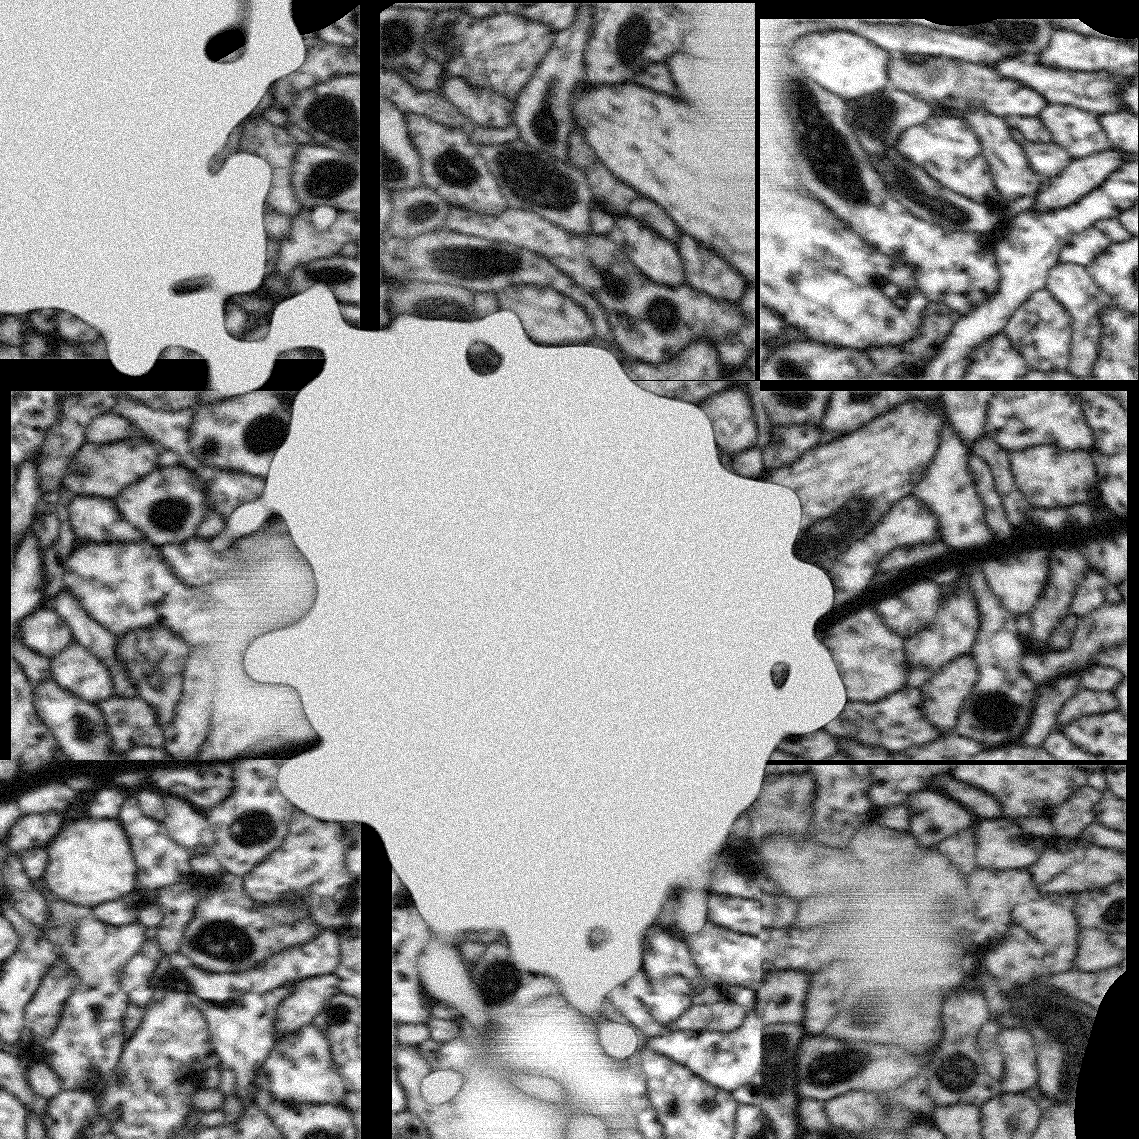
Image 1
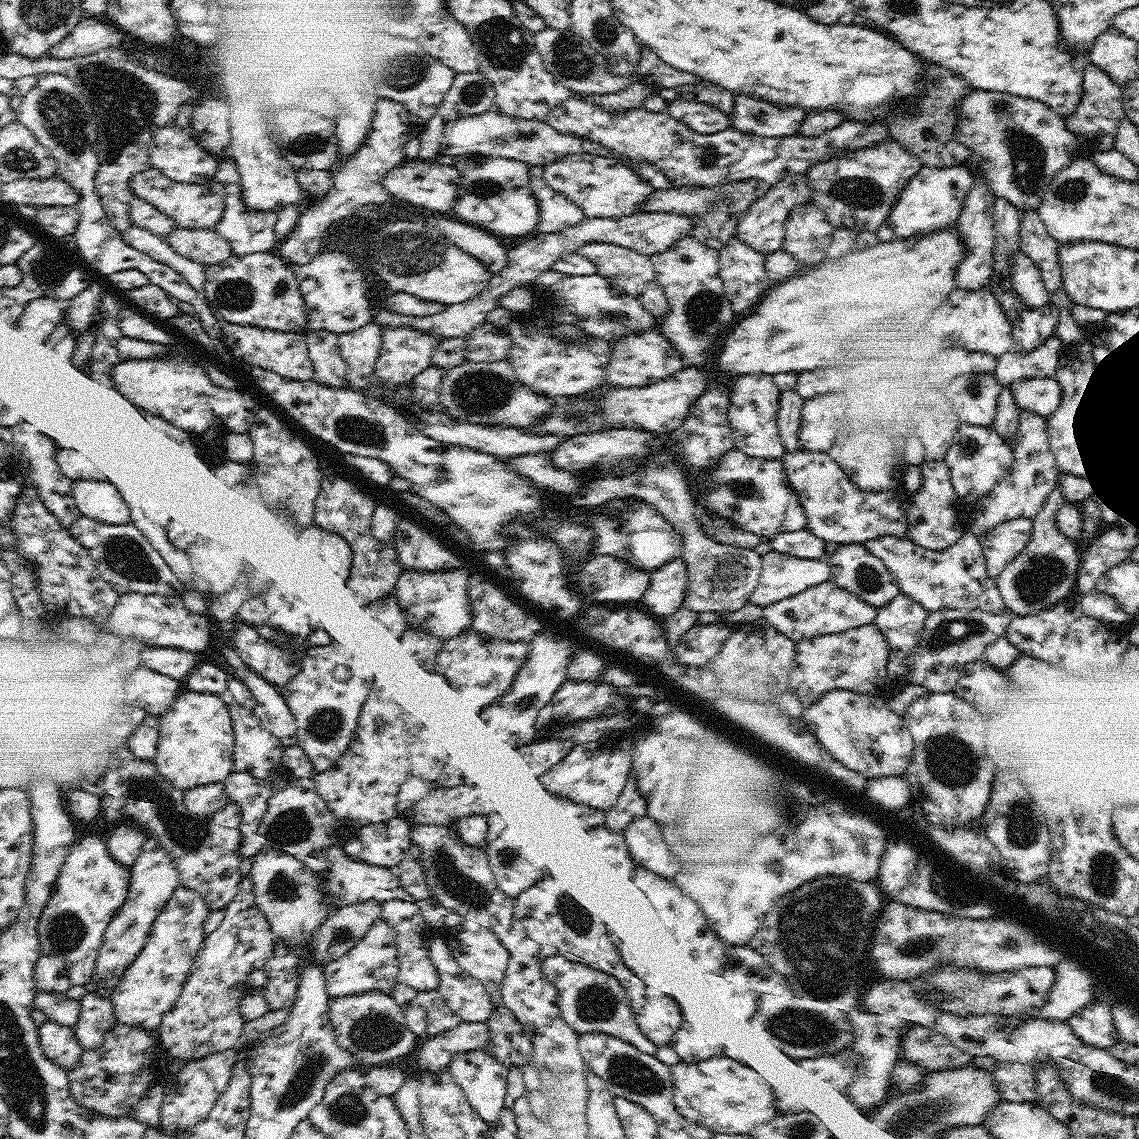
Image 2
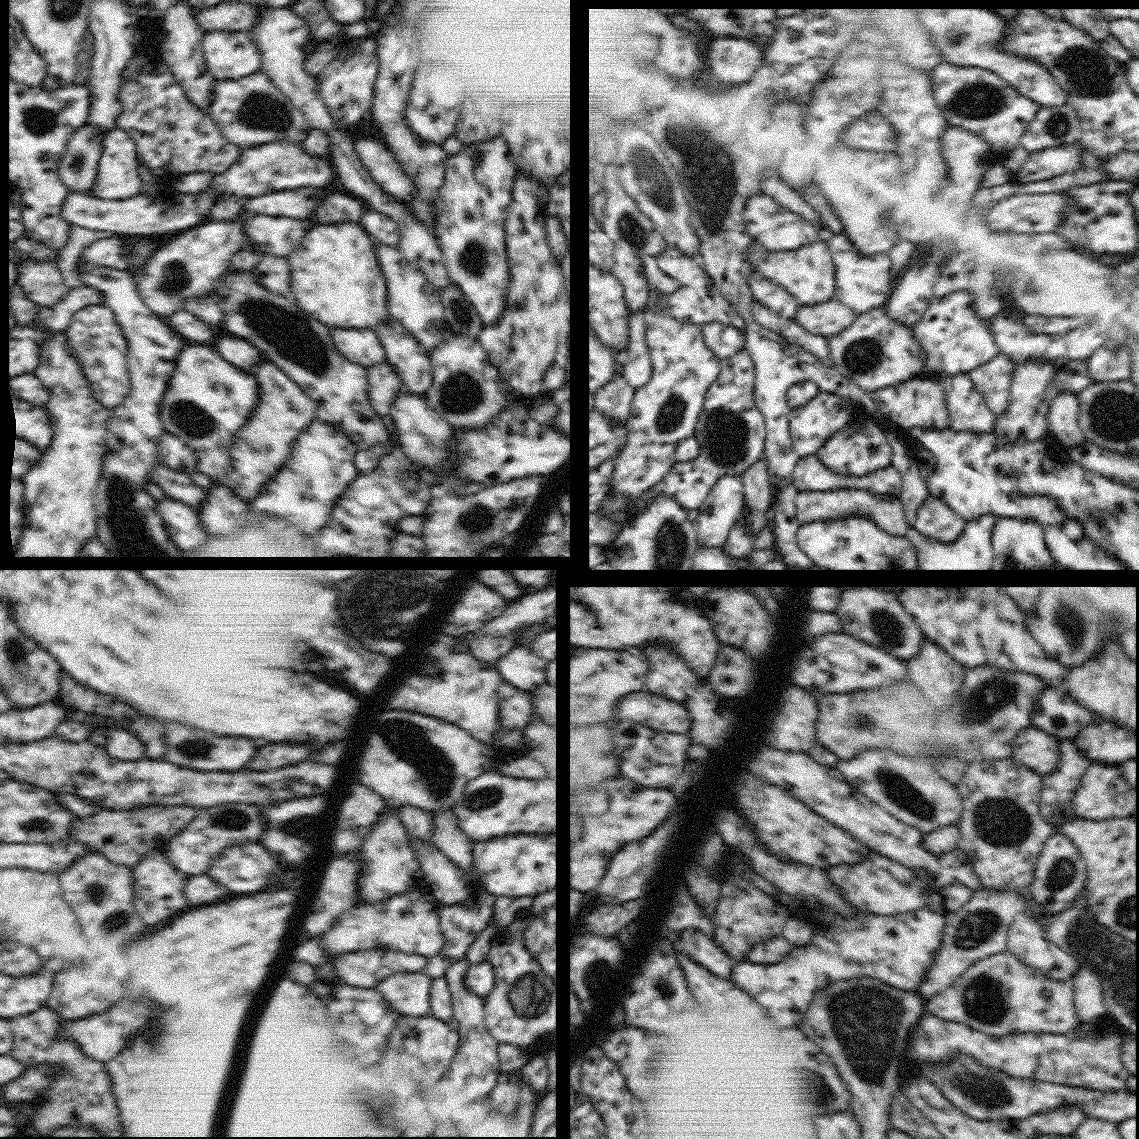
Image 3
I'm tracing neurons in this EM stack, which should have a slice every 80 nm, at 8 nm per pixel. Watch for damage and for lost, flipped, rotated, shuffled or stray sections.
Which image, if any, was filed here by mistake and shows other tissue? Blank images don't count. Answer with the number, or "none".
none

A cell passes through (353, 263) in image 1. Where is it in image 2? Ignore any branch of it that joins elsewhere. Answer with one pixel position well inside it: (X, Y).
(432, 187)

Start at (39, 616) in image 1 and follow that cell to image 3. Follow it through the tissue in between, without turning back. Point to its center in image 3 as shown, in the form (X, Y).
(226, 15)

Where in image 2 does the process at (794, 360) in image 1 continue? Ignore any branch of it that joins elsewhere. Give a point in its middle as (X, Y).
(859, 191)

